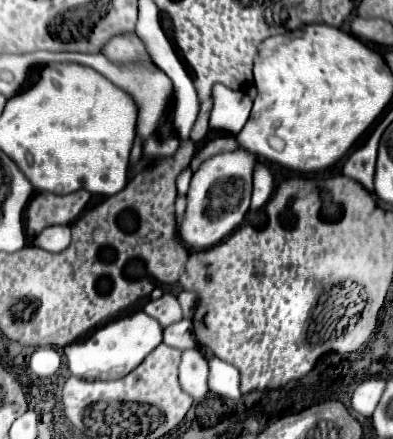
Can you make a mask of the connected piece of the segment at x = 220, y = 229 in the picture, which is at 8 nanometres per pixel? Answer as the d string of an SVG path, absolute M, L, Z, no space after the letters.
M237 150L217 154L201 164L201 168L193 174L189 194L187 194L187 210L183 216L183 226L179 230L181 242L191 250L205 250L219 242L223 242L239 224L243 222L253 188L253 170L259 162L257 154Z

